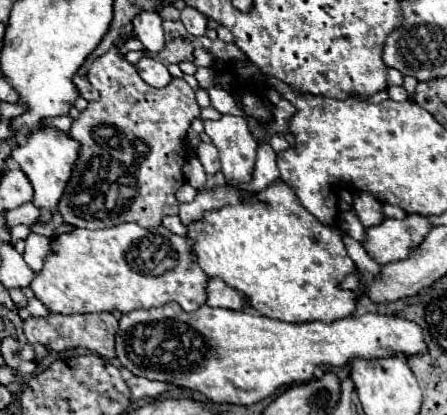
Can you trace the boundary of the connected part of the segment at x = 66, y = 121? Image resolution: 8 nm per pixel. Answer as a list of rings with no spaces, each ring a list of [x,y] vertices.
[[[58,116],[58,118],[52,118],[52,120],[44,120],[44,126],[56,126],[58,130],[62,132],[68,132],[70,126],[72,126],[72,118],[70,116]]]

